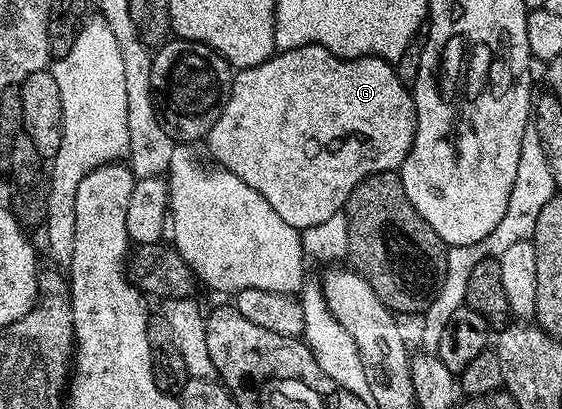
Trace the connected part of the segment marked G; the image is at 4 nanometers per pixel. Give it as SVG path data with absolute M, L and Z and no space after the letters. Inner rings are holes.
M302 46L292 50L281 50L266 58L261 64L257 64L248 70L240 70L234 75L231 84L231 95L217 120L213 124L210 134L205 139L205 145L211 149L211 154L216 158L222 169L233 172L249 188L261 192L265 200L269 200L269 208L285 220L285 224L292 226L294 230L302 231L324 223L329 216L342 211L347 205L353 188L361 180L365 180L374 174L380 174L386 170L398 171L403 165L405 156L411 151L411 145L415 139L415 99L412 91L399 79L395 73L395 67L383 58L339 58L333 52L329 52L324 46Z

